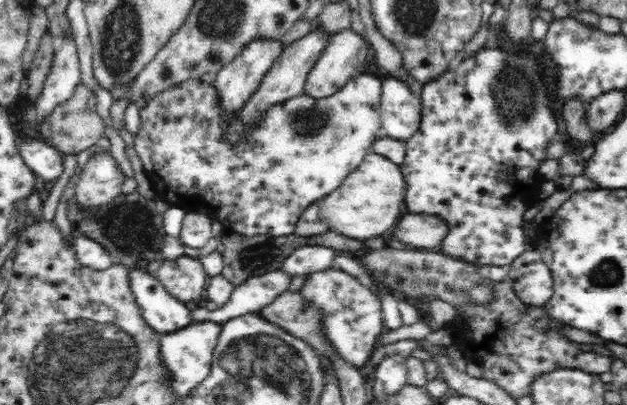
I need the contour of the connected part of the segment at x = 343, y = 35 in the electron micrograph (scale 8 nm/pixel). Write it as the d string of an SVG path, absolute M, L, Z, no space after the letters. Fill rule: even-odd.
M351 28L334 33L329 38L328 48L322 52L320 60L312 67L303 93L313 98L324 98L334 94L336 90L346 85L350 78L355 77L357 67L366 63L367 57L372 55L371 47L363 35L354 32Z

